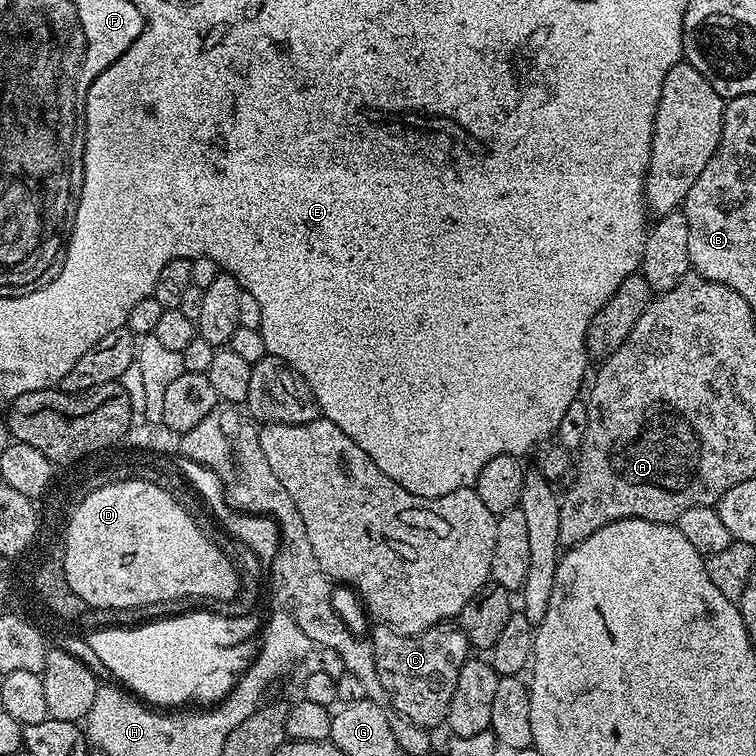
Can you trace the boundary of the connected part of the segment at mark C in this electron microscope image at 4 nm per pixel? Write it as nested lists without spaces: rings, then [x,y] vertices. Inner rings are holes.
[[[382,623],[375,627],[370,633],[374,666],[378,666],[378,682],[382,682],[387,703],[420,728],[441,727],[448,719],[454,686],[458,686],[458,670],[470,659],[466,634],[458,626],[437,626],[416,636],[403,636]]]

